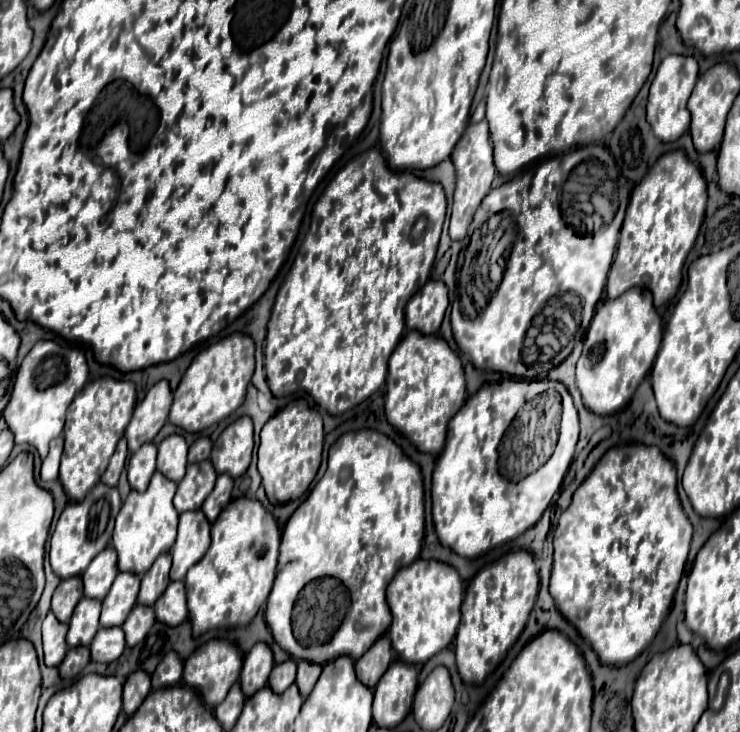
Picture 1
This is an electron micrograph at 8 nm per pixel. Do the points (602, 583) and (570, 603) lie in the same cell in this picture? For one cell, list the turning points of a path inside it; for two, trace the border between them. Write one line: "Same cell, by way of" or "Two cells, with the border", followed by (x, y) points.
Same cell, by way of (593, 603)

